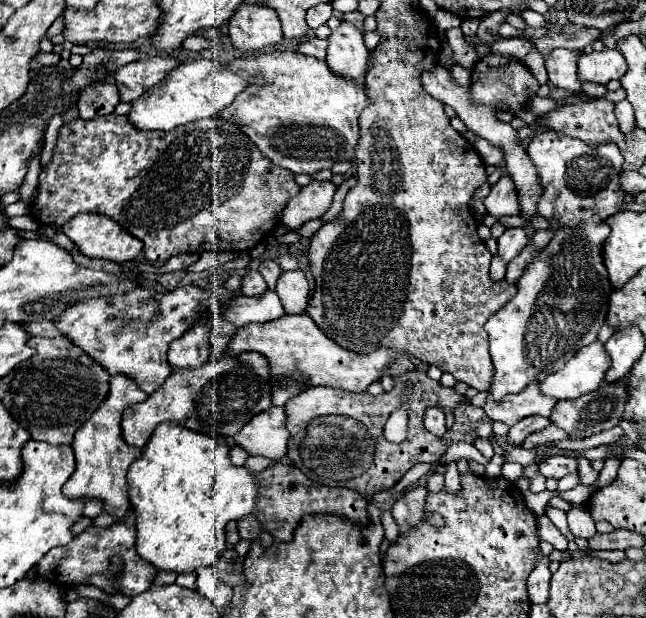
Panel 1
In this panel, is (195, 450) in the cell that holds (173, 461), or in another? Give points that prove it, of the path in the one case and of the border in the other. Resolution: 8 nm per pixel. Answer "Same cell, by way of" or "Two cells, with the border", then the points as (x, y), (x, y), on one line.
Same cell, by way of (178, 461)

